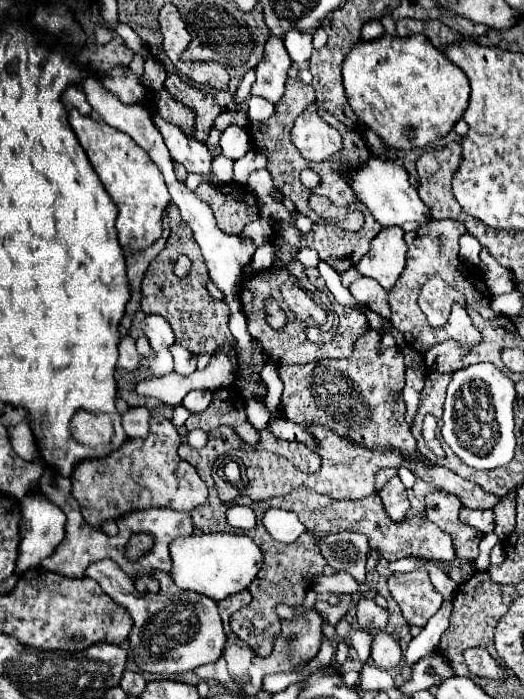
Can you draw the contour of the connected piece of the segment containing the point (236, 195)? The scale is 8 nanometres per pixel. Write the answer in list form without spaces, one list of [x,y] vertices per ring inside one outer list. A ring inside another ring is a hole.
[[[237,181],[223,185],[201,183],[195,189],[195,195],[211,207],[219,229],[225,233],[241,233],[249,221],[259,217],[257,197]]]

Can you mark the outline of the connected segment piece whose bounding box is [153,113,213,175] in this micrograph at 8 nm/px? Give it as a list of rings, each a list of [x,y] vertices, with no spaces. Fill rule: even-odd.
[[[155,113],[153,123],[161,131],[173,161],[181,163],[187,169],[187,173],[199,173],[199,175],[209,175],[211,173],[211,159],[213,157],[207,151],[205,143],[199,143],[191,137],[185,137],[179,127],[175,127],[173,123],[169,123],[161,117],[155,117]]]

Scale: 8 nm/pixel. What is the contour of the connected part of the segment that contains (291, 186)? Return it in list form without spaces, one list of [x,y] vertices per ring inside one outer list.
[[[287,79],[287,91],[285,95],[279,99],[277,107],[275,107],[275,113],[267,119],[267,121],[249,121],[249,137],[253,141],[253,149],[261,155],[267,157],[267,171],[271,173],[273,177],[273,183],[275,183],[275,189],[293,201],[295,209],[301,211],[303,215],[309,217],[309,211],[307,211],[307,197],[309,197],[309,189],[303,189],[303,183],[299,179],[301,171],[305,167],[317,167],[319,171],[323,171],[321,165],[315,165],[315,163],[309,163],[309,161],[303,161],[303,157],[299,155],[299,151],[295,149],[295,145],[291,143],[291,127],[293,127],[293,121],[297,119],[297,115],[307,109],[311,103],[315,101],[315,91],[311,85],[305,85],[301,83],[299,79]]]

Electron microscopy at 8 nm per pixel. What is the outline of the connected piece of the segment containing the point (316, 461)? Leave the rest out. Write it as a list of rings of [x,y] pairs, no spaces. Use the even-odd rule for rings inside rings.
[[[265,429],[261,431],[261,439],[255,445],[255,449],[265,449],[265,451],[279,453],[283,457],[289,457],[297,469],[305,469],[305,471],[319,471],[321,469],[321,459],[315,453],[311,453],[305,445],[271,437],[271,433],[267,433]]]

